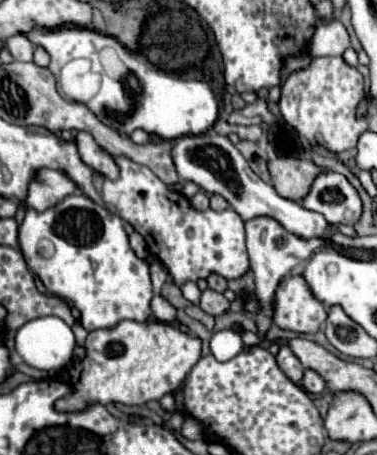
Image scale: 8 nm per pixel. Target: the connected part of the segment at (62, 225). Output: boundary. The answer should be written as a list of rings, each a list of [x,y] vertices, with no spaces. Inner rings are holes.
[[[84,193],[68,195],[64,201],[42,213],[28,209],[18,229],[18,247],[28,269],[44,283],[44,287],[56,297],[70,301],[80,311],[80,325],[86,331],[112,329],[124,319],[132,321],[150,319],[152,315],[150,301],[154,293],[148,263],[144,259],[138,259],[130,249],[122,219],[104,209],[102,205],[94,203]]]

